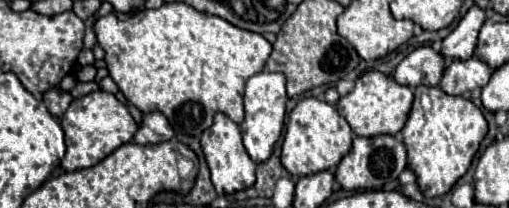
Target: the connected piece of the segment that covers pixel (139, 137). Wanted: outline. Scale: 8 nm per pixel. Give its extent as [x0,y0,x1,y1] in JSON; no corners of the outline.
[134,111,174,145]

